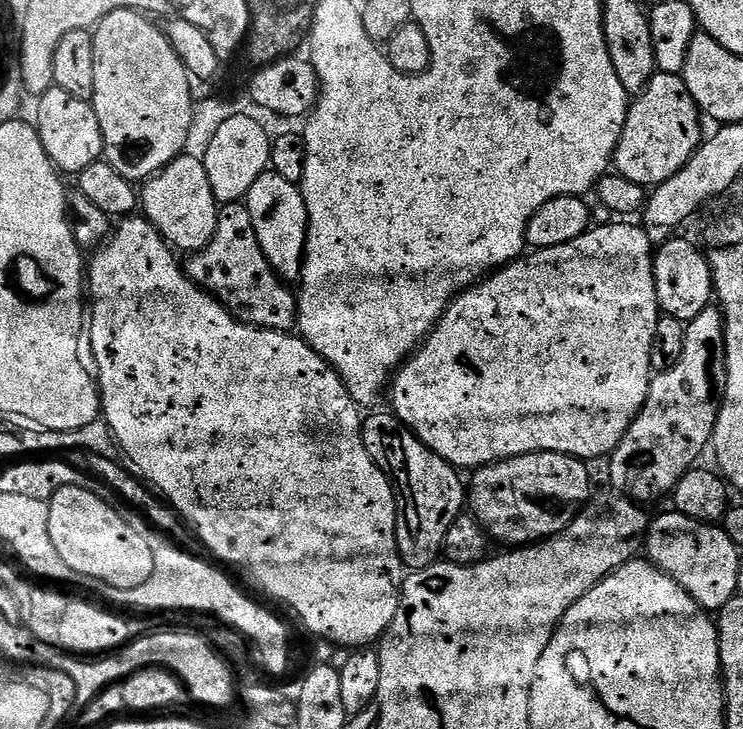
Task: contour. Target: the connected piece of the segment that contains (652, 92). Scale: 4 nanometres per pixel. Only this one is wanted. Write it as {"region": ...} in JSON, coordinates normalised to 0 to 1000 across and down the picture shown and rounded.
{"region":[[[884,97],[883,106],[872,114],[865,129],[849,139],[843,173],[829,202],[828,235],[833,240],[848,244],[848,250],[859,250],[868,255],[882,255],[907,244],[907,239],[913,239],[913,233],[923,228],[923,222],[945,196],[942,165],[945,166],[945,155],[937,147],[919,103],[908,104]]]}

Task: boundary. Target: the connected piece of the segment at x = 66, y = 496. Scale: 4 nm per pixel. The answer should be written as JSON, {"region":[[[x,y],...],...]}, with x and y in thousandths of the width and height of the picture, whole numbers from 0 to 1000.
{"region":[[[89,667],[65,687],[67,743],[73,743],[73,754],[83,760],[83,771],[94,782],[147,801],[149,807],[175,809],[191,804],[207,787],[207,760],[202,760],[197,738],[180,728],[156,700],[121,672]]]}

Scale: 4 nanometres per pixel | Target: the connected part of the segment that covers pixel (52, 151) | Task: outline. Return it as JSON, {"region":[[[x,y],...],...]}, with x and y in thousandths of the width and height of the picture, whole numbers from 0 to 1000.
{"region":[[[71,118],[51,134],[50,143],[54,144],[50,145],[46,160],[48,181],[54,185],[57,200],[75,232],[86,239],[106,239],[116,233],[116,228],[139,215],[137,173],[132,173],[132,156],[127,156],[120,139],[100,134],[100,129]]]}

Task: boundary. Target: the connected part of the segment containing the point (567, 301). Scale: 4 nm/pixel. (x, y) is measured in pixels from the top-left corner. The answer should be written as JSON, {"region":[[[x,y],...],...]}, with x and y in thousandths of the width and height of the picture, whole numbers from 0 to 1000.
{"region":[[[824,305],[829,307],[813,307],[798,310],[791,314],[789,321],[783,321],[783,326],[773,326],[773,332],[762,332],[762,337],[740,337],[739,340],[728,340],[725,343],[712,344],[700,353],[699,357],[690,357],[688,362],[681,362],[676,368],[666,369],[661,376],[653,377],[651,383],[643,390],[635,391],[626,401],[620,401],[618,406],[610,410],[608,416],[599,422],[595,436],[581,451],[581,457],[571,465],[571,471],[544,495],[533,508],[533,514],[525,523],[525,543],[528,538],[528,556],[525,564],[529,571],[534,571],[540,579],[548,584],[560,599],[584,623],[590,623],[590,628],[595,628],[602,636],[608,638],[615,645],[639,645],[651,642],[657,636],[669,636],[673,631],[685,631],[693,626],[707,626],[715,620],[750,620],[751,623],[762,623],[763,626],[777,626],[779,631],[787,634],[798,634],[806,626],[818,628],[824,620],[837,606],[838,598],[848,590],[849,582],[856,571],[865,560],[865,554],[871,549],[872,536],[876,532],[880,512],[878,508],[878,476],[880,475],[880,453],[886,453],[886,442],[890,436],[888,416],[886,414],[886,398],[880,387],[880,333],[871,324],[873,320],[868,317],[860,306],[856,305]]]}

